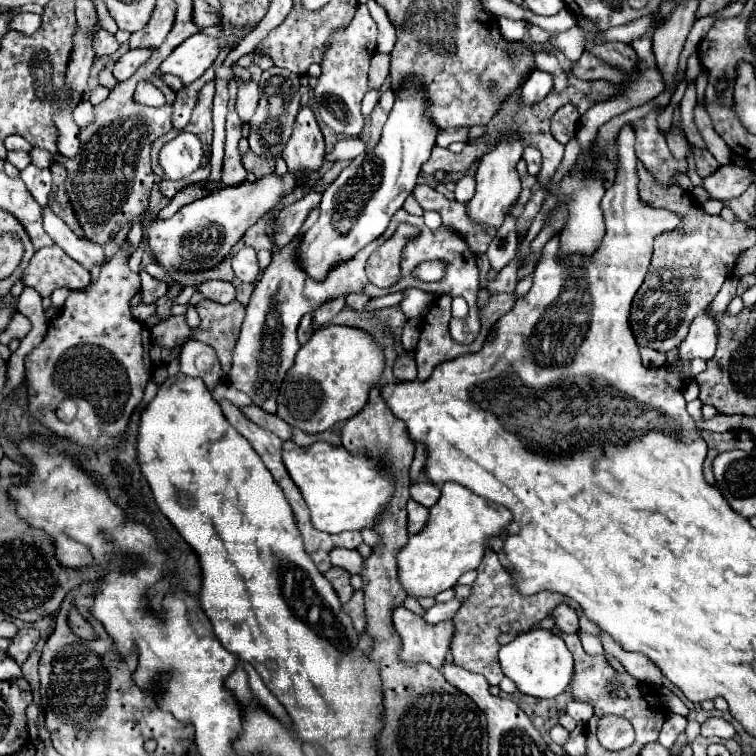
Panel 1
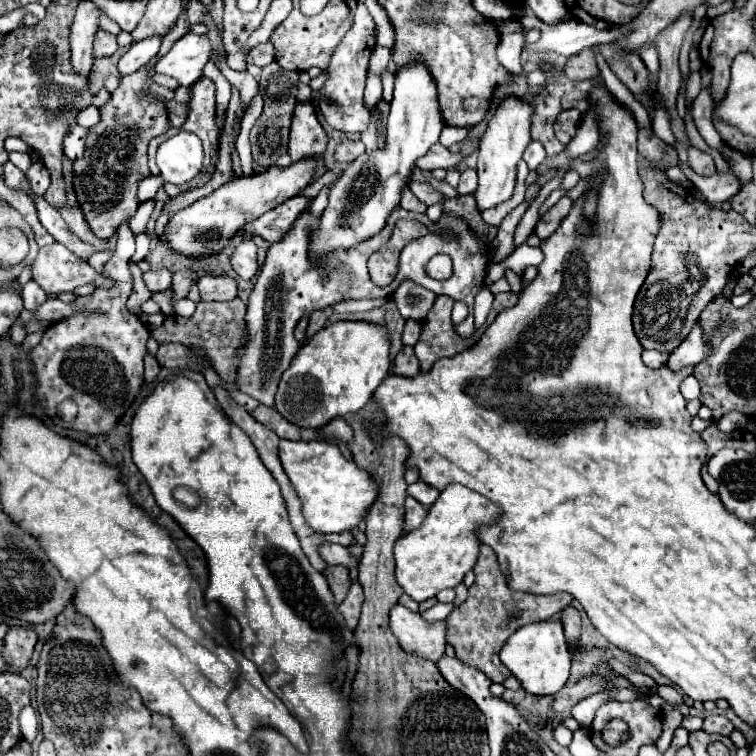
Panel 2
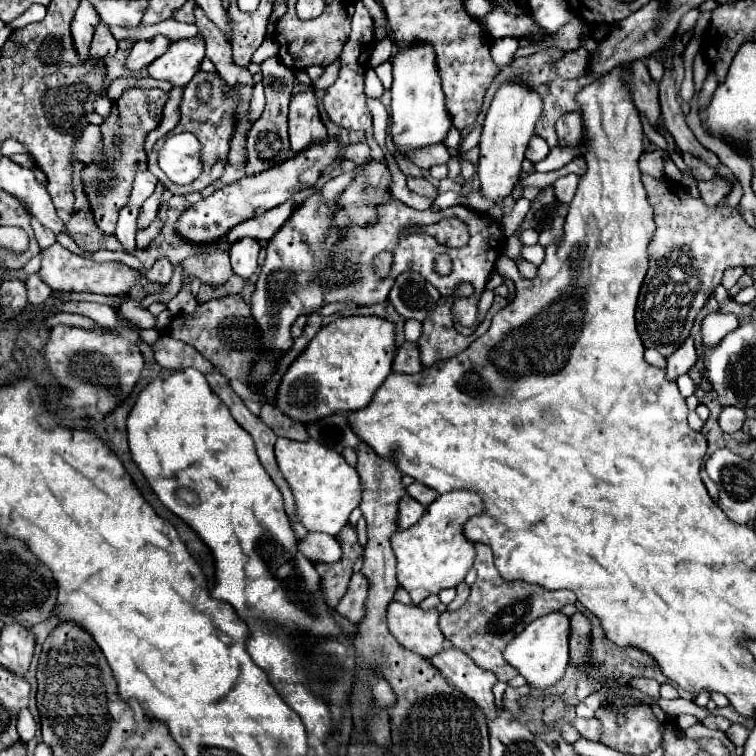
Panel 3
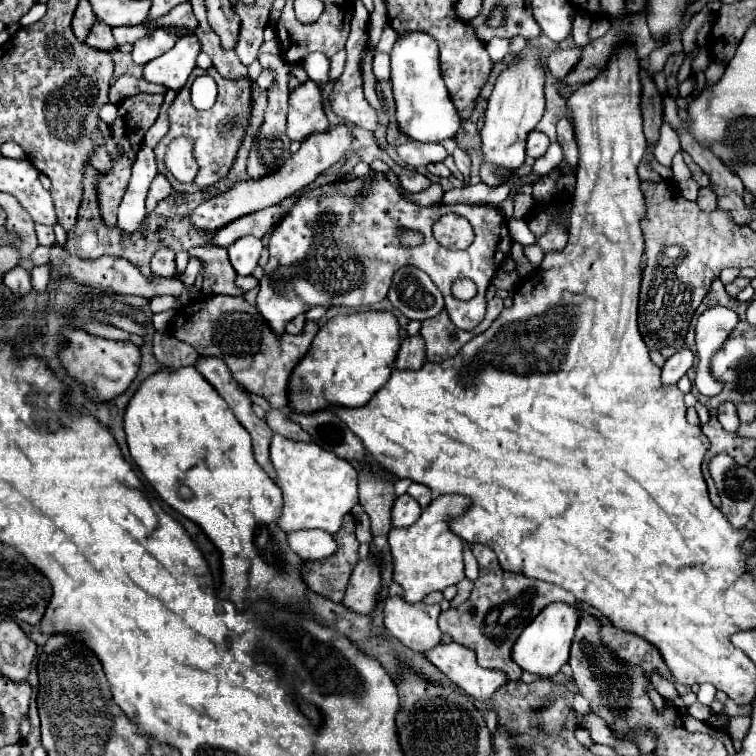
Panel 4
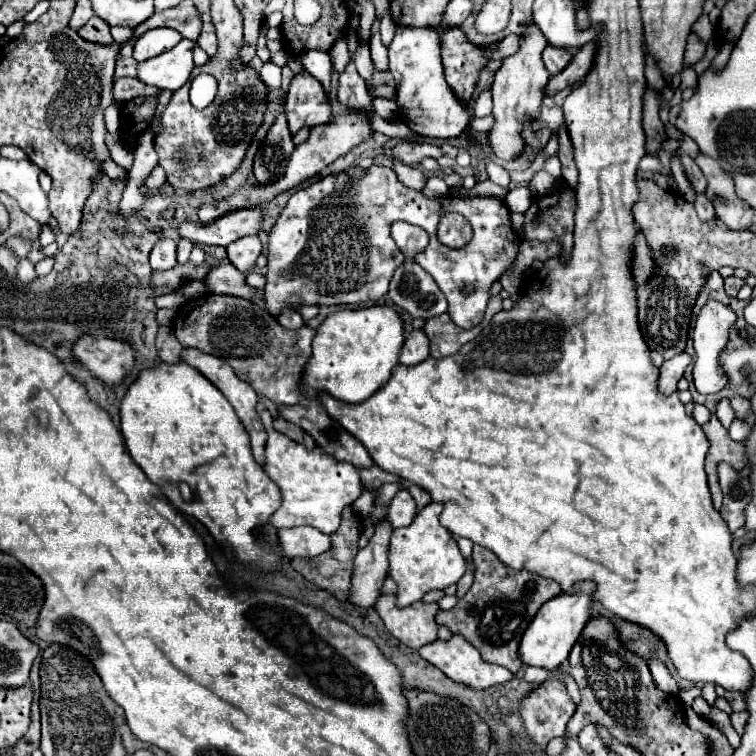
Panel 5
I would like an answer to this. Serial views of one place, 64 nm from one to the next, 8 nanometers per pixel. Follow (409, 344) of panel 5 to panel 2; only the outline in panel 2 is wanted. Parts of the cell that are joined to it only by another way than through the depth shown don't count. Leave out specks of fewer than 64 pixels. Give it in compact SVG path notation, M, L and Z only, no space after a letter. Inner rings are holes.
M402 346L402 350L398 352L398 356L394 360L392 372L400 374L400 376L416 376L416 374L420 374L420 364L416 360L416 354L414 354L412 346Z

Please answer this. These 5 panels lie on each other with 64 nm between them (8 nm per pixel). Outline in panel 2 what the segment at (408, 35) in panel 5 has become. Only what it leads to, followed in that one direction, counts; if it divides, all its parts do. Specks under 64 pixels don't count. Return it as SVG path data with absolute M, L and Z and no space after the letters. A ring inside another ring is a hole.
M408 62L400 66L396 70L390 114L386 118L386 146L350 162L332 186L330 202L322 212L320 232L314 232L312 236L312 258L340 246L350 248L356 242L378 234L384 228L388 214L400 204L400 190L408 184L416 160L438 142L442 130L444 118L430 68L424 62Z

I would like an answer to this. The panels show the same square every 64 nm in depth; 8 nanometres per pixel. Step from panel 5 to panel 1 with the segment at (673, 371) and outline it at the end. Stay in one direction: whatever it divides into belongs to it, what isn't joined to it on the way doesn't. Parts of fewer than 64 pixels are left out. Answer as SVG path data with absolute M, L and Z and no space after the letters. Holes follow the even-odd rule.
M698 314L692 324L686 340L678 346L678 360L710 360L716 352L718 326L716 320L708 314Z

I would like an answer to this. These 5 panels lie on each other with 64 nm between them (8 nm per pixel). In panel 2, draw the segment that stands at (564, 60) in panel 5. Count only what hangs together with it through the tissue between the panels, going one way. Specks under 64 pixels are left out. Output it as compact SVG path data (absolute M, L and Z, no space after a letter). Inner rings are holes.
M590 48L582 50L580 54L574 54L566 60L564 64L564 74L570 78L570 80L586 80L586 78L596 78L600 72L598 72L598 64L596 64L596 58L592 54Z

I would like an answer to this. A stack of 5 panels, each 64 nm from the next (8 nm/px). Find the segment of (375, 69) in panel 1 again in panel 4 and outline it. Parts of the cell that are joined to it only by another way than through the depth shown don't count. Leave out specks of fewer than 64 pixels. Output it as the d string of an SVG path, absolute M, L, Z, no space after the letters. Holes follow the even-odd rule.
M386 24L386 26L384 26L384 30L382 30L382 38L380 38L380 42L378 42L376 50L390 52L390 50L392 50L392 46L394 46L394 42L396 42L396 38L398 38L398 34L396 34L396 32L392 32L390 24Z

